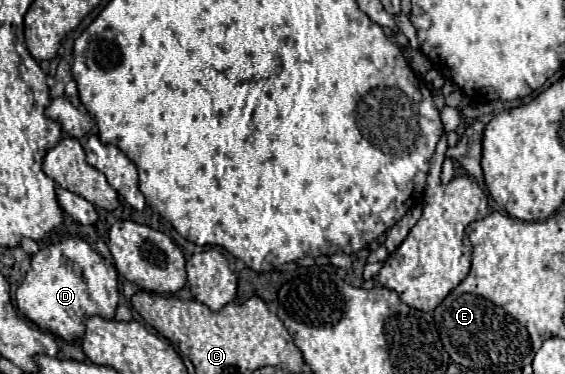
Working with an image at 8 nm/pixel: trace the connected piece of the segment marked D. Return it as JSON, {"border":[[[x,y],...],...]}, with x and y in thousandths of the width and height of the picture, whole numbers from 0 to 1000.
{"border":[[[110,626],[103,636],[81,642],[71,658],[71,668],[53,684],[53,722],[42,754],[35,759],[35,770],[28,775],[28,807],[32,807],[32,829],[74,882],[88,882],[92,893],[113,909],[131,909],[149,888],[149,866],[145,866],[149,845],[173,840],[191,856],[202,850],[202,829],[209,818],[209,733],[205,717],[191,706],[173,674],[166,674],[152,642],[138,631]]]}

